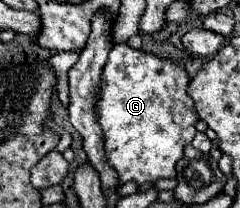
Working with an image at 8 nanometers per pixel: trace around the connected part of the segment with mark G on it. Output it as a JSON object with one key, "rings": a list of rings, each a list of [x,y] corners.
{"rings":[[[125,43],[115,45],[109,53],[109,61],[103,69],[103,91],[97,101],[99,107],[99,125],[105,133],[105,149],[109,165],[119,173],[121,183],[137,181],[157,181],[161,177],[175,177],[175,165],[183,157],[185,145],[189,145],[197,133],[197,113],[193,109],[193,101],[187,95],[189,75],[185,67],[169,57],[159,57],[153,53],[145,53],[141,49],[133,49]]]}

